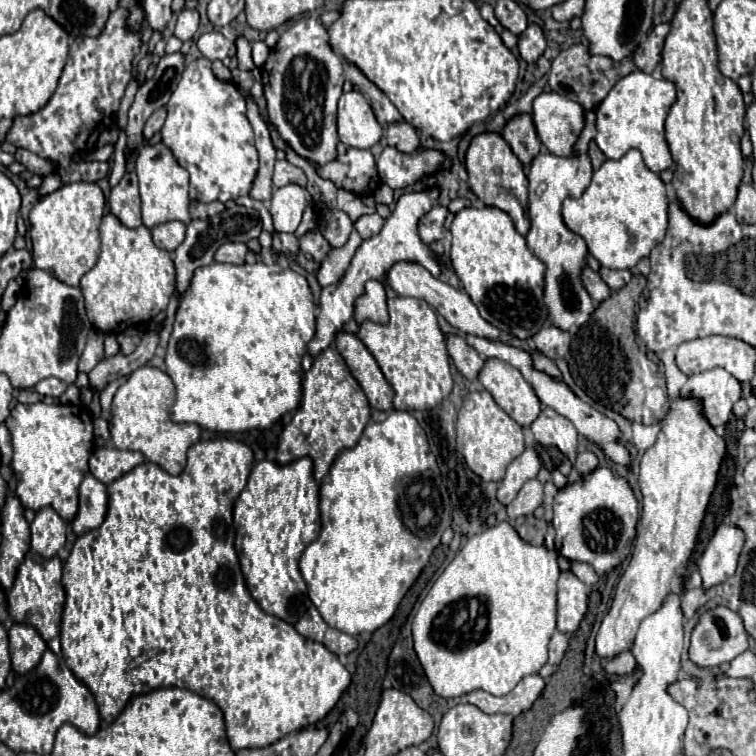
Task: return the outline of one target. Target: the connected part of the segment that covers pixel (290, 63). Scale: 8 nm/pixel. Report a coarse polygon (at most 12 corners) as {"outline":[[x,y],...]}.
{"outline":[[320,19],[262,67],[268,119],[318,167],[338,157],[342,59]]}

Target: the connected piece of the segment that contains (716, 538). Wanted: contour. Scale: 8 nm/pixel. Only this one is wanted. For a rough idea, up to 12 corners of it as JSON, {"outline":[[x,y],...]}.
{"outline":[[716,527],[698,561],[704,589],[734,575],[744,539]]}

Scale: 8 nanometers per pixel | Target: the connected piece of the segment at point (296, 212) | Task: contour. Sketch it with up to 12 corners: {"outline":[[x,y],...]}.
{"outline":[[300,185],[272,193],[276,231],[294,233],[310,203]]}

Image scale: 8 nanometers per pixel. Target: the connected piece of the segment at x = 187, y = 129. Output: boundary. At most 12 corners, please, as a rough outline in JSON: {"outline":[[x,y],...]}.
{"outline":[[204,57],[168,101],[162,143],[200,203],[242,197],[258,151],[246,101]]}

